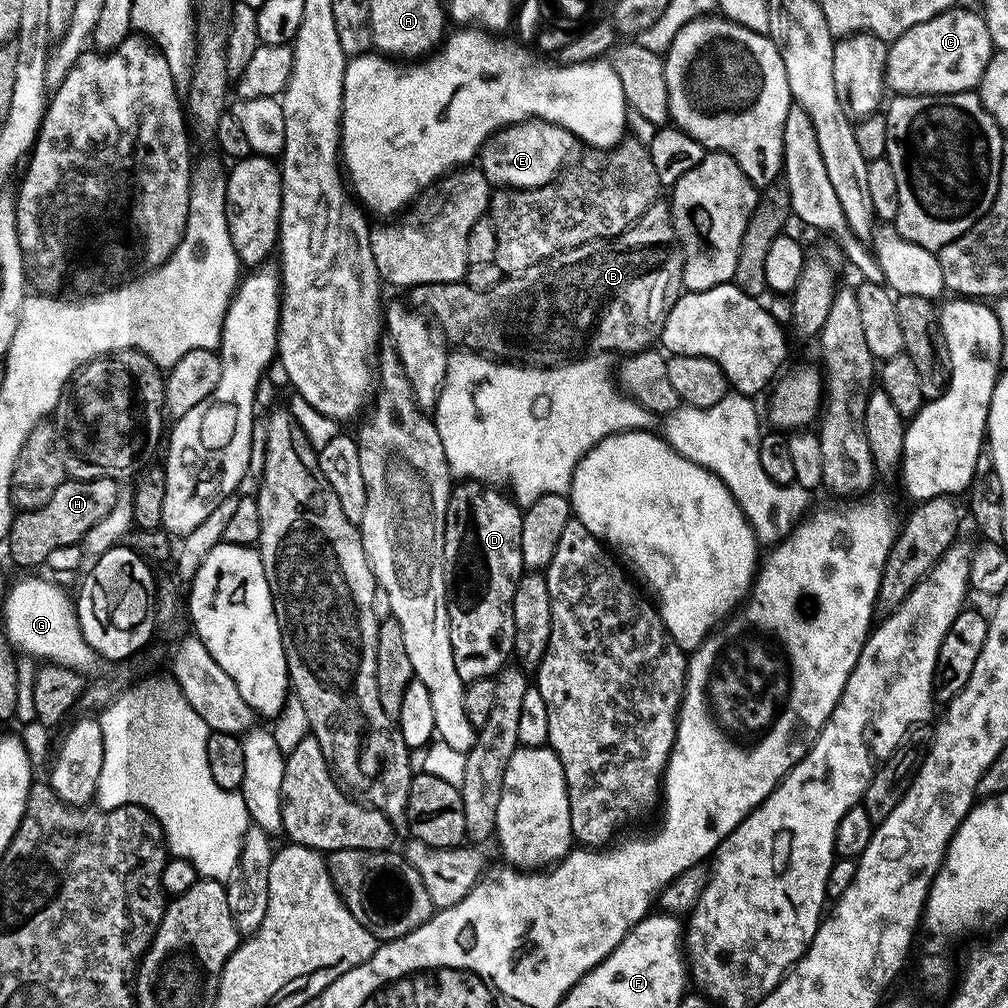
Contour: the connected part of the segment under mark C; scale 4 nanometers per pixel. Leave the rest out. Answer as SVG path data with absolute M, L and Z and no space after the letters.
M957 6L906 30L888 44L884 67L885 85L902 96L945 96L951 92L979 89L994 45L990 30L979 11Z

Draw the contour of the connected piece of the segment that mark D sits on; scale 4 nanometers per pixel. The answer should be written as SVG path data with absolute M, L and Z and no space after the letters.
M464 480L457 483L448 498L448 521L444 527L444 577L448 591L448 625L450 646L454 654L454 670L465 685L475 680L495 677L509 663L514 642L514 590L525 571L522 558L521 505L504 496L503 491L485 486L479 480Z

